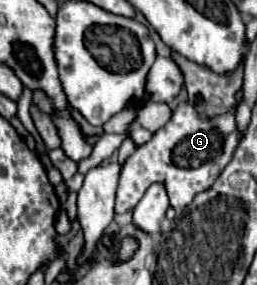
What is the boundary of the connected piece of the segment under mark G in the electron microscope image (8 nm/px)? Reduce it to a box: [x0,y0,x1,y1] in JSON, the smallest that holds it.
[116,103,240,213]

